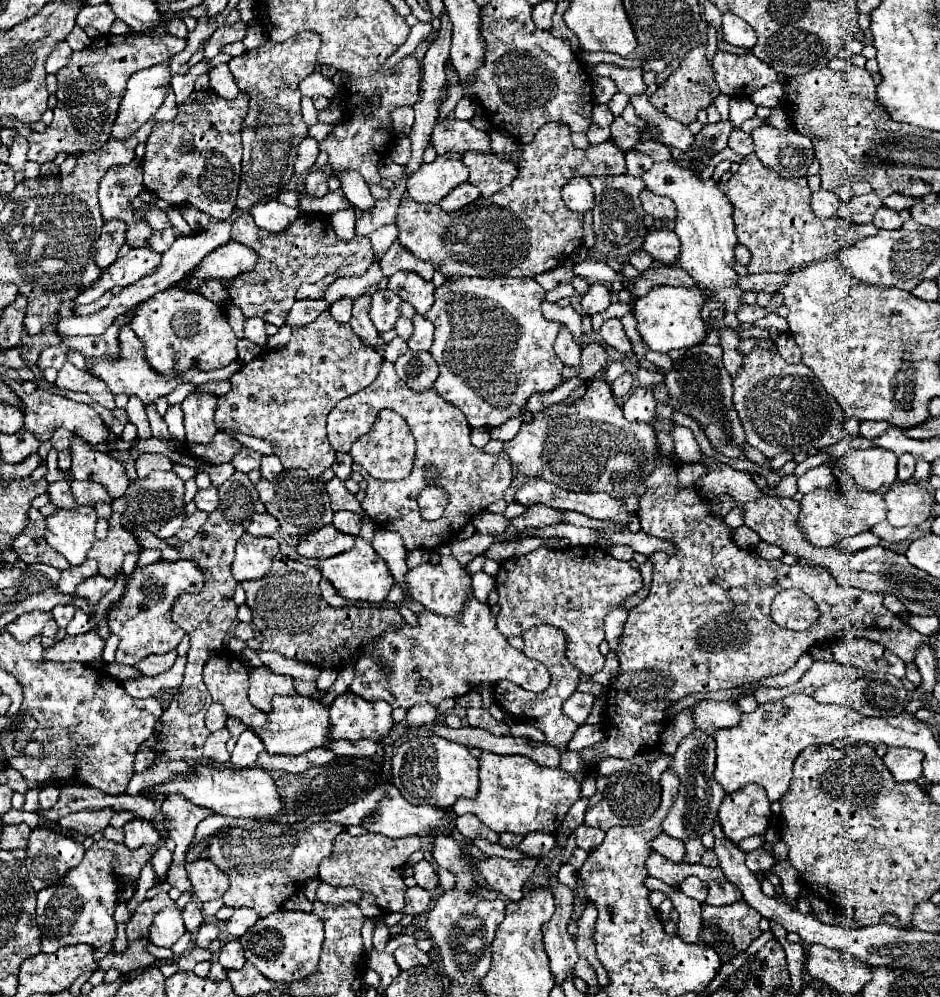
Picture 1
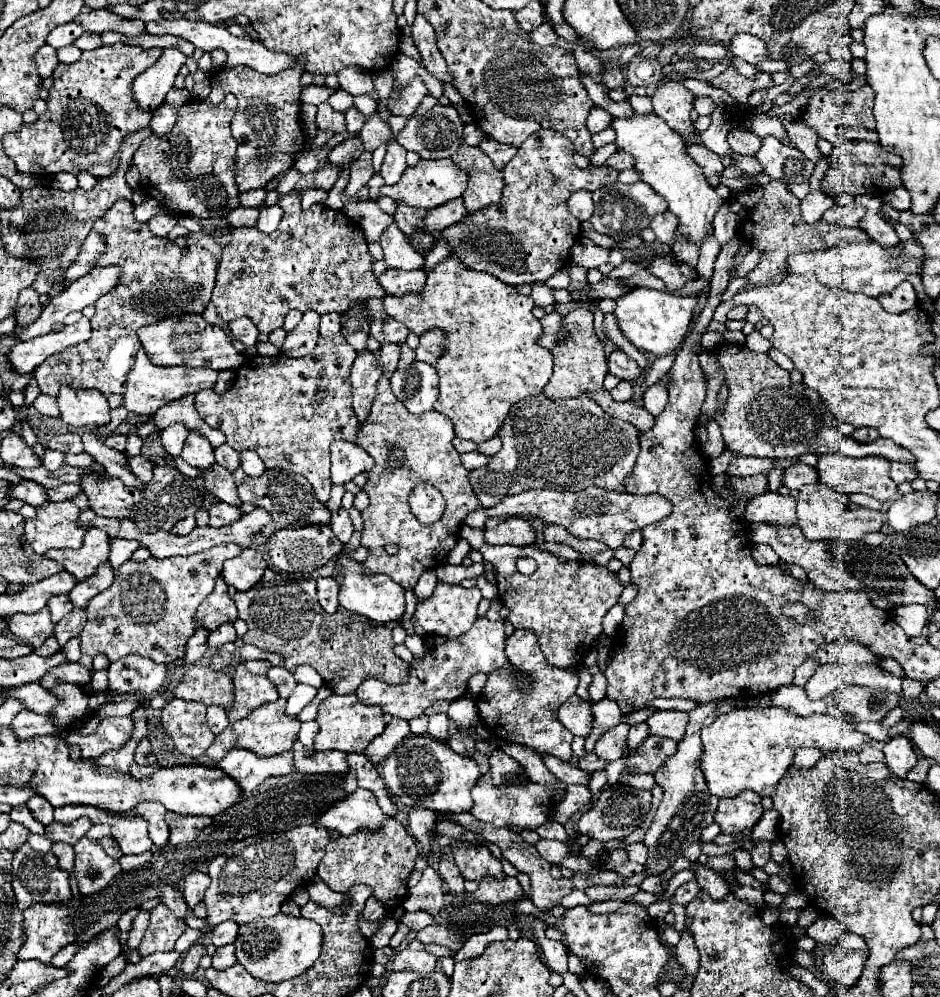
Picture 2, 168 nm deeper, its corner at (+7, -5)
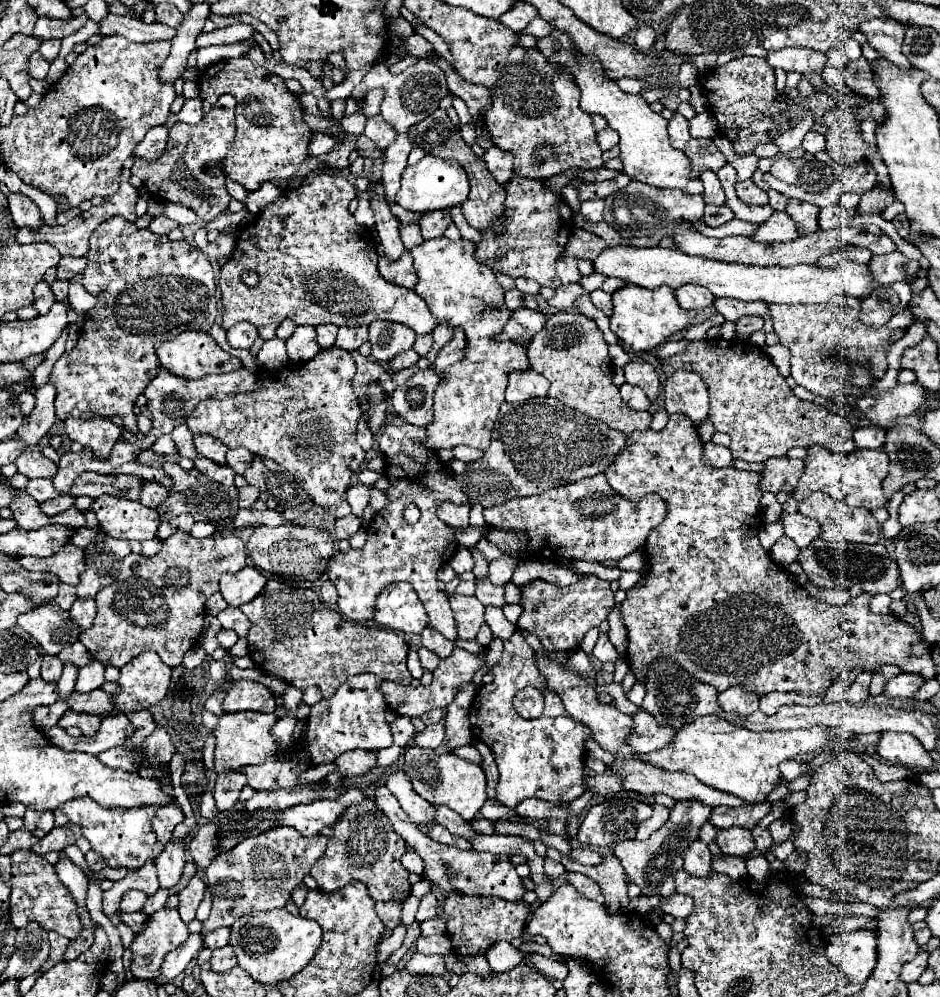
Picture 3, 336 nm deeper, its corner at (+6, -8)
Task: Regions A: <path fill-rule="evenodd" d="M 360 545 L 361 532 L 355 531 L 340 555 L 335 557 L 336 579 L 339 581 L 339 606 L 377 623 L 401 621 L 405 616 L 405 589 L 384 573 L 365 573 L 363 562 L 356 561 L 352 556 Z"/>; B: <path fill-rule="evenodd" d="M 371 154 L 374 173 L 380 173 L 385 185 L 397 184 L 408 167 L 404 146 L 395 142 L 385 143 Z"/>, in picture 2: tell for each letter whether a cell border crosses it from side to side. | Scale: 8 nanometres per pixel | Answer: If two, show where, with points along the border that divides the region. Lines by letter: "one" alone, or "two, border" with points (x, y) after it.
A: one
B: two, border (388, 143), (384, 158), (379, 172)

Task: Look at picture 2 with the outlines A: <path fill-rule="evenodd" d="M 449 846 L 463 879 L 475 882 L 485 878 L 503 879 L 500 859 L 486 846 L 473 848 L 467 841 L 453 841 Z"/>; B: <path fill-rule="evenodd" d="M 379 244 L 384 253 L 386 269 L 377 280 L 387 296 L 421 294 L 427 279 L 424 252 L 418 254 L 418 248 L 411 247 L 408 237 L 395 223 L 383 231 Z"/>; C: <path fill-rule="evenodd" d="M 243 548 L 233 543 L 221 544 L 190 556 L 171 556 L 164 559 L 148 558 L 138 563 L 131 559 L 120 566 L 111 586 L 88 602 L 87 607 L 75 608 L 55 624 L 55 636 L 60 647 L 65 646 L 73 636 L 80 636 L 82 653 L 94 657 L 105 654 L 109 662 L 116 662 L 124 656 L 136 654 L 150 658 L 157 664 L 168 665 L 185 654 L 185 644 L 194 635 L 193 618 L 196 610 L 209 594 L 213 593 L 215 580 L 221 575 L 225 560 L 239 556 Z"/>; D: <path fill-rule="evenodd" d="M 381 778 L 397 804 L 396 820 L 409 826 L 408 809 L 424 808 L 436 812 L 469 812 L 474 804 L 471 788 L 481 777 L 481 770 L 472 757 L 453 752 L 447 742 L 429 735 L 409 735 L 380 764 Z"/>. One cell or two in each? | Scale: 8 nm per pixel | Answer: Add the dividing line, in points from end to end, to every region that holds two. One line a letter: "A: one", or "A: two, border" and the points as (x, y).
A: one
B: two, border (423, 269), (402, 270), (392, 268), (385, 270)
C: two, border (85, 609), (86, 619), (79, 634)
D: one

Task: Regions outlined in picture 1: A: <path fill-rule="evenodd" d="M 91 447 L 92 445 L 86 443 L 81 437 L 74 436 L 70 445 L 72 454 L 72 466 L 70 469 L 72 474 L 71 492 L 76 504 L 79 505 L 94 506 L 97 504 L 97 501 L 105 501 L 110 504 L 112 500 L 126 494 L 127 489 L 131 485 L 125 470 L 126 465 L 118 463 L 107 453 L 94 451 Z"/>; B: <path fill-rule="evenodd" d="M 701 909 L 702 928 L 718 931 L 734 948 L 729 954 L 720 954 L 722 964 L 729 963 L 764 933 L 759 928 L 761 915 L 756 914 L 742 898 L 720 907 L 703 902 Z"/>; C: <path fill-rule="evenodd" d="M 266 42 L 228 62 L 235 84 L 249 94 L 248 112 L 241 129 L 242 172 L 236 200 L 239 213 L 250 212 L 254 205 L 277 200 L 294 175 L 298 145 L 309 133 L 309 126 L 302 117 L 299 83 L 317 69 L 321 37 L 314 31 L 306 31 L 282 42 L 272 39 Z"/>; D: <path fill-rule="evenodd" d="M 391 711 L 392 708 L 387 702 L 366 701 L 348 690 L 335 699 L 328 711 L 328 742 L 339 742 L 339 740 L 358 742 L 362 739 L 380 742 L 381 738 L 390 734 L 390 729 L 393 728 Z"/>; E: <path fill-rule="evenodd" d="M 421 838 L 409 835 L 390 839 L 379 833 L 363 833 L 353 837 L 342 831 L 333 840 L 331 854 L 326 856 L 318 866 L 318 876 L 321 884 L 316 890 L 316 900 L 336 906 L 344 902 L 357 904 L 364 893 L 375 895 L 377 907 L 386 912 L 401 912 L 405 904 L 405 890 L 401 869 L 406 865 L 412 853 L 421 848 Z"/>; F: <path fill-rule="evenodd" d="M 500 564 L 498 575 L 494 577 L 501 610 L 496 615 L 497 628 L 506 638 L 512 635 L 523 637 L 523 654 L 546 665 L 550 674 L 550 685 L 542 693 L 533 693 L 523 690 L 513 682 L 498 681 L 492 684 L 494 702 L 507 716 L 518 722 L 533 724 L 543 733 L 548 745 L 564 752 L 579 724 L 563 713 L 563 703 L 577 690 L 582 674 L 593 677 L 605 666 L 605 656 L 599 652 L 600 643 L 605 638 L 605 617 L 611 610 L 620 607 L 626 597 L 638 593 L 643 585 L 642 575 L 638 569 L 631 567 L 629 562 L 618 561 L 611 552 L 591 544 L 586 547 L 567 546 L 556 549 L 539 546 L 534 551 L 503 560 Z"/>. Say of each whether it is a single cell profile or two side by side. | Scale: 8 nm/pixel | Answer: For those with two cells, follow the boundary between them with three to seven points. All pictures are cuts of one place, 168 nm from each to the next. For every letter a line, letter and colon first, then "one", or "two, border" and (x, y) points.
A: two, border (72, 480), (85, 479), (97, 482), (112, 499)
B: one
C: one
D: one
E: two, border (321, 882), (323, 881), (335, 886), (353, 886), (363, 893)
F: two, border (521, 635), (531, 626), (538, 624), (556, 626), (563, 634), (563, 655), (581, 674)

